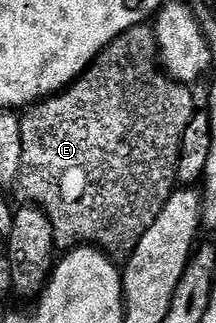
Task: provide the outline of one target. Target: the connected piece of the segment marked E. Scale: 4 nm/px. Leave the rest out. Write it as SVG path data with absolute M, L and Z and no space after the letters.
M143 24L128 28L128 32L116 36L116 40L112 40L112 44L108 44L98 53L91 66L75 82L70 83L65 90L44 98L41 102L33 103L21 115L24 156L20 156L20 176L17 185L22 186L23 192L30 197L27 199L40 207L52 222L54 245L59 251L69 252L77 250L80 246L92 246L114 260L128 259L132 256L132 252L136 252L144 232L148 232L156 216L164 212L164 204L168 204L168 200L179 185L180 140L184 140L184 128L188 128L188 120L192 120L192 116L196 113L194 94L190 90L193 89L189 85L175 82L164 73L158 56L158 43L154 40L153 25Z

